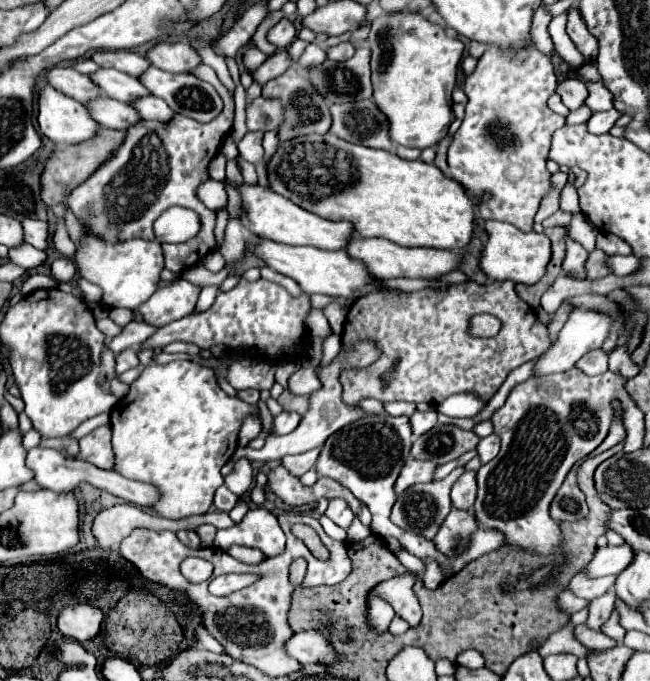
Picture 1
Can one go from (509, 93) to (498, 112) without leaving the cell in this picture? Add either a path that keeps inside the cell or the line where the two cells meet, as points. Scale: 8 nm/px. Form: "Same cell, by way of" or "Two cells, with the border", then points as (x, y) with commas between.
Same cell, by way of (512, 106)

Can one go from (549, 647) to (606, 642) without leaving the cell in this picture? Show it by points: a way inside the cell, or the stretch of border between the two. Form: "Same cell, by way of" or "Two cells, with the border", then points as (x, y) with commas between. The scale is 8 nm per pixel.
Two cells, with the border (585, 622), (579, 624), (573, 630), (573, 632), (576, 636), (576, 639), (580, 641), (580, 643), (584, 645), (584, 647), (587, 647), (590, 650)

